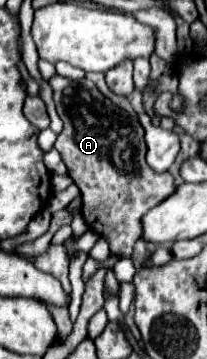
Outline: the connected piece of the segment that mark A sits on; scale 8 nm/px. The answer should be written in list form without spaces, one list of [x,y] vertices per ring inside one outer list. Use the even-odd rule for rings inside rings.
[[[55,74],[49,80],[49,86],[53,88],[53,100],[57,104],[57,114],[63,120],[63,132],[59,134],[55,148],[61,152],[63,162],[69,168],[69,174],[73,182],[81,190],[81,216],[93,228],[99,236],[103,236],[109,242],[111,256],[117,258],[129,258],[133,244],[141,238],[141,216],[153,208],[157,202],[167,198],[175,192],[175,182],[169,172],[157,174],[151,170],[151,166],[145,162],[147,144],[143,140],[143,126],[139,124],[137,114],[121,112],[115,108],[99,90],[97,86],[83,78],[83,80],[69,80],[59,74]]]

